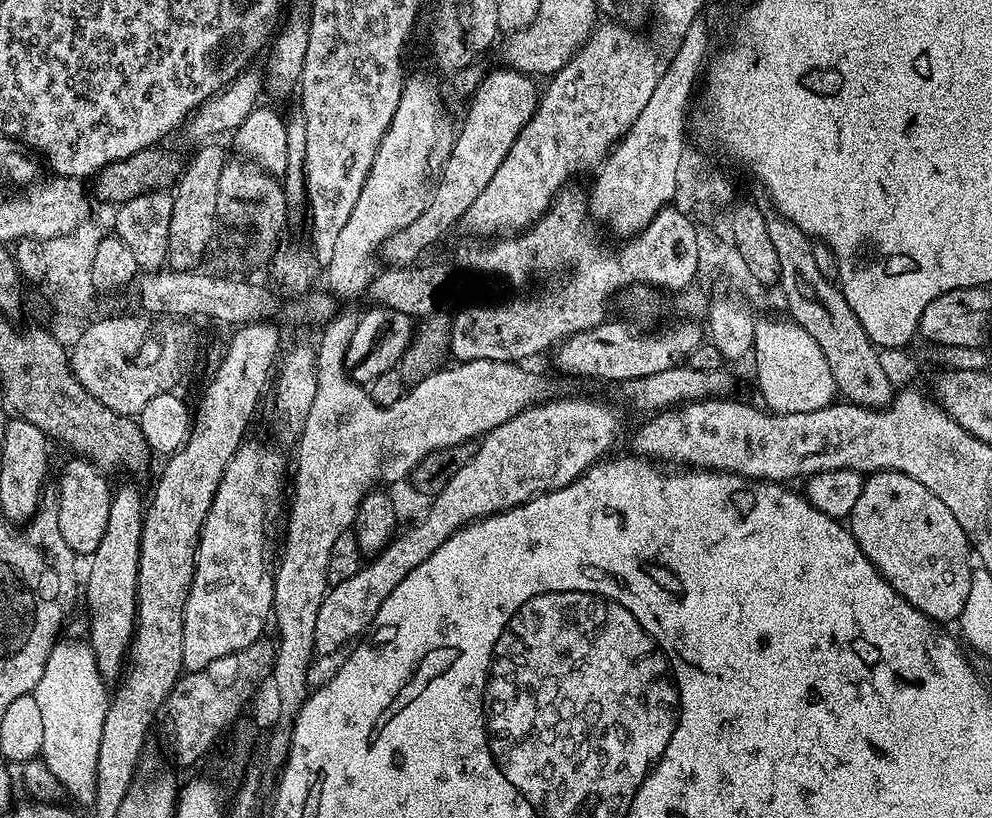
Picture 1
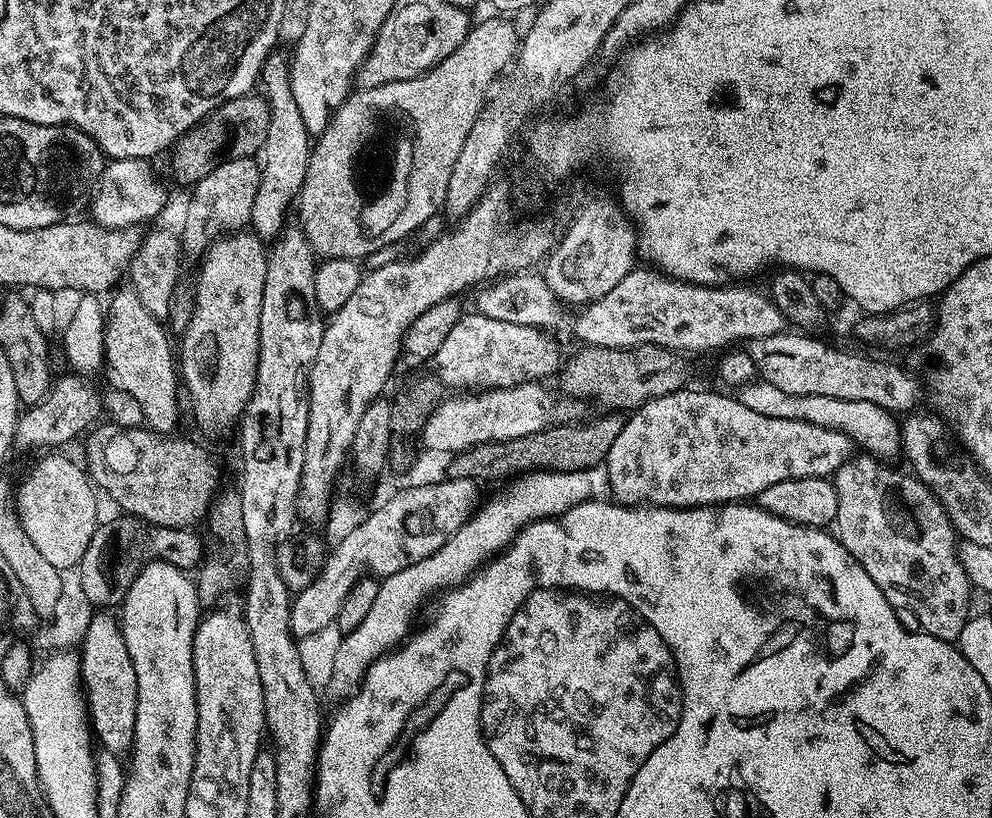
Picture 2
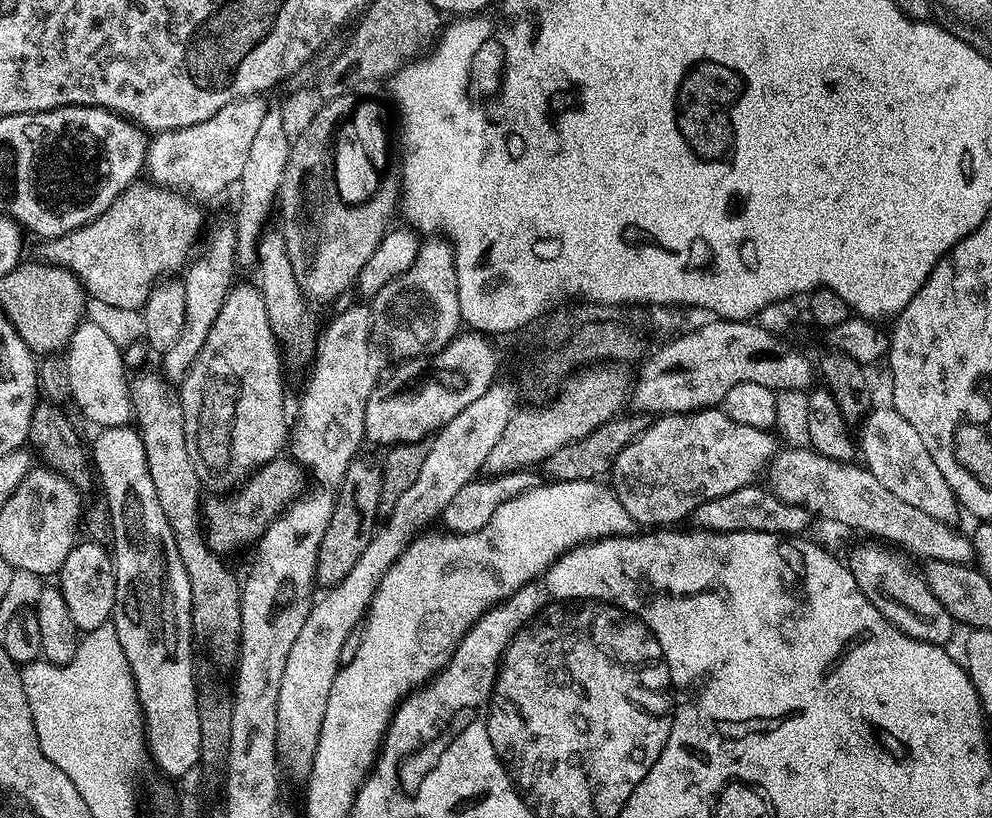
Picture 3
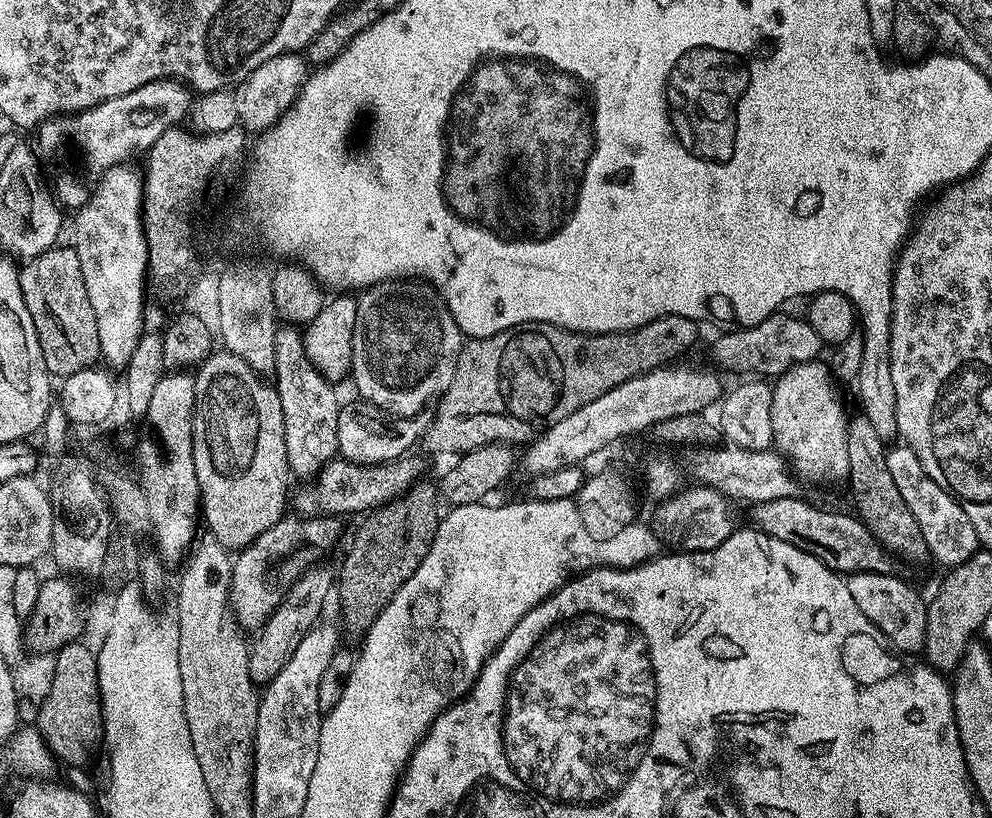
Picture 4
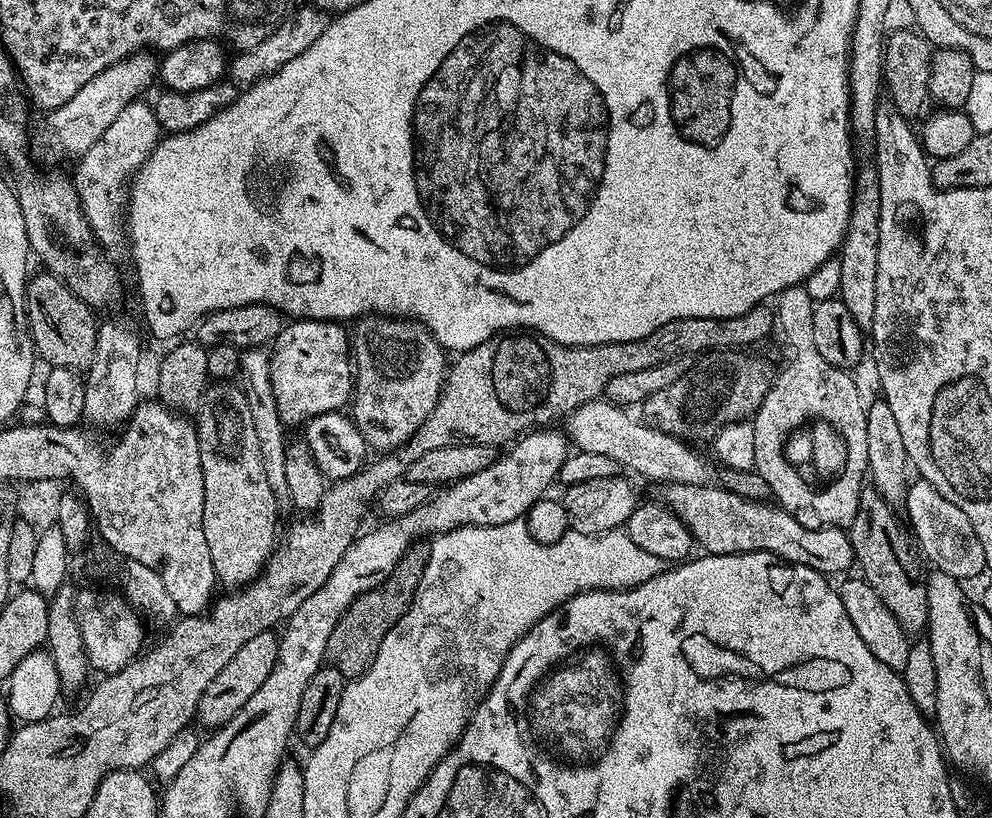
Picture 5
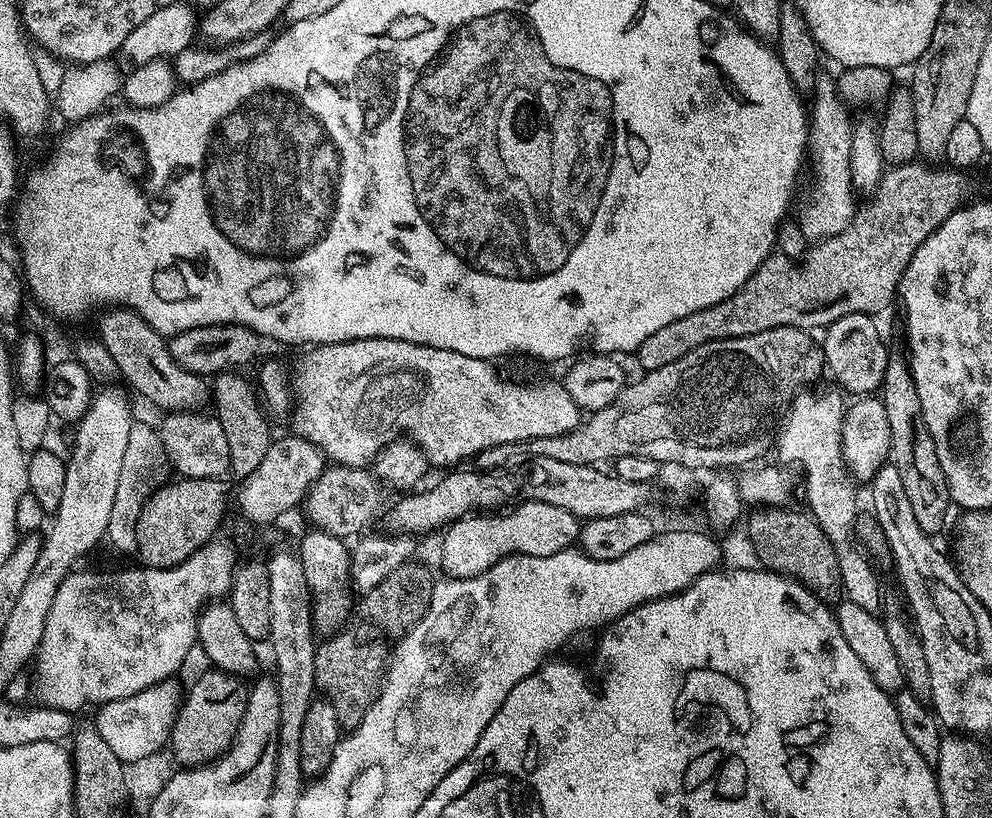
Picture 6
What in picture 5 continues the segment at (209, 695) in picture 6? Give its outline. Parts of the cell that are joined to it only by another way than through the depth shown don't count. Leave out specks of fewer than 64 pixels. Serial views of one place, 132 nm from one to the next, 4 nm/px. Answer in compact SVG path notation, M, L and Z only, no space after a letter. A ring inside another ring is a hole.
M272 630L258 634L258 638L250 638L250 642L246 642L246 646L242 646L242 650L238 650L238 654L234 654L234 658L230 658L230 662L226 662L226 666L222 666L218 674L214 674L214 682L210 682L206 690L202 690L202 698L198 698L196 707L198 724L208 728L207 730L215 730L230 723L234 714L238 714L238 710L242 710L242 706L250 702L250 698L258 691L258 686L262 686L262 682L270 678L274 662L278 658L279 646L277 633Z

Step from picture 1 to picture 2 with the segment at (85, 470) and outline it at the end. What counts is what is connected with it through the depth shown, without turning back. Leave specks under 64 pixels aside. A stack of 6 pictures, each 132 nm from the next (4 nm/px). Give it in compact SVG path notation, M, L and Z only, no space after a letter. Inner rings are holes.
M64 454L41 455L44 457L33 466L24 485L21 488L19 485L16 509L22 530L26 530L38 554L42 554L50 566L64 569L79 565L82 554L86 554L86 546L90 546L90 538L94 538L97 489L79 463L76 465L60 455Z

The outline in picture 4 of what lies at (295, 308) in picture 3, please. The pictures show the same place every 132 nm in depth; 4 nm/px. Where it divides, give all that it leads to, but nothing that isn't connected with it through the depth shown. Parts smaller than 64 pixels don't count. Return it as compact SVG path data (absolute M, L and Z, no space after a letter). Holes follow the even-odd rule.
M284 326L277 331L275 366L274 387L280 403L280 422L288 420L286 448L292 448L292 436L300 436L300 432L308 432L308 440L304 440L300 448L308 448L308 460L312 460L312 456L316 456L316 448L320 448L319 461L322 465L327 464L335 451L338 403L336 404L336 396L332 393L333 385L308 363L304 349L301 347L301 333L295 327Z

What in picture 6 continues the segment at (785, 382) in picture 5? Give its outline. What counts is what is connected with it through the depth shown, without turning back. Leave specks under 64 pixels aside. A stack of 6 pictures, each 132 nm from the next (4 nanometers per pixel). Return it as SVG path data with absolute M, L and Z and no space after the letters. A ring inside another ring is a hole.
M805 390L798 392L792 403L787 405L783 413L784 425L779 425L774 436L774 453L781 465L797 464L804 471L804 496L808 505L807 509L818 521L820 528L835 548L835 557L839 562L839 574L841 587L846 598L862 610L879 615L883 611L885 593L880 582L867 558L857 548L854 540L854 524L858 514L858 496L856 494L857 481L848 471L848 464L844 460L844 447L842 446L842 428L844 426L844 414L846 411L846 400L839 391L836 392L812 392L816 390Z

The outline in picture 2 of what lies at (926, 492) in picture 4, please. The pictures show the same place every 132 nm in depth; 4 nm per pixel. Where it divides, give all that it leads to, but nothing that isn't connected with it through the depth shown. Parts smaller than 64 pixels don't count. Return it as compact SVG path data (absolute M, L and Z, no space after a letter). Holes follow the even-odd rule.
M753 380L745 383L738 392L738 399L750 410L768 418L806 421L823 428L838 429L847 434L853 443L875 459L894 460L901 453L900 427L897 417L884 407L872 402L848 402L845 399L821 395L787 394L773 383Z

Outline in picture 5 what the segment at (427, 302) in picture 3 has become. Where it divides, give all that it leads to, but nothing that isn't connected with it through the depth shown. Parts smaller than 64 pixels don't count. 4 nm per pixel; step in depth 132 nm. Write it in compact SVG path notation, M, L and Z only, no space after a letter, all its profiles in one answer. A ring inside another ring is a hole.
M373 314L355 321L350 332L350 355L354 365L354 390L360 394L364 412L388 420L380 424L380 432L372 436L407 436L416 428L416 420L426 422L424 412L432 412L440 400L446 379L446 350L432 336L432 332L418 320Z

